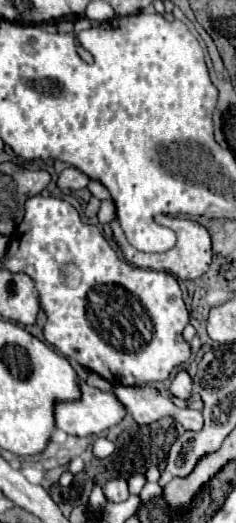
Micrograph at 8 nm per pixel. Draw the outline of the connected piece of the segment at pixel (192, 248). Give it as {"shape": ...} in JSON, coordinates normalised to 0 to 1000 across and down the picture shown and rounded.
{"shape":[[[669,411],[669,415],[661,415],[661,426],[678,426],[678,430],[695,430],[695,434],[720,434],[720,438],[746,446],[754,461],[746,461],[746,468],[737,468],[729,476],[712,476],[712,480],[695,480],[695,484],[636,484],[636,488],[619,488],[619,484],[602,484],[602,480],[559,480],[559,472],[542,468],[542,461],[534,461],[534,453],[525,453],[525,442],[517,442],[508,426],[500,426],[492,419],[475,423],[483,461],[492,461],[508,484],[525,488],[525,495],[534,495],[551,507],[576,507],[576,511],[602,511],[602,514],[703,518],[703,522],[720,522],[720,526],[737,526],[737,530],[754,530],[754,533],[771,533],[771,537],[797,537],[797,533],[822,537],[822,533],[839,533],[847,526],[864,526],[864,522],[881,518],[881,507],[890,507],[890,495],[898,495],[898,476],[890,476],[890,449],[881,449],[881,442],[873,442],[847,426],[831,426],[831,423],[746,419],[746,415],[720,415],[720,411]]]}

